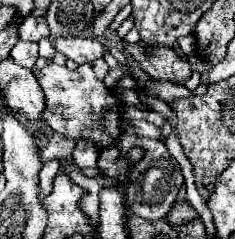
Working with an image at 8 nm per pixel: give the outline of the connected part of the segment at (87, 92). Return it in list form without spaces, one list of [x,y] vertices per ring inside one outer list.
[[[104,59],[84,63],[74,71],[56,63],[48,63],[44,69],[34,69],[34,75],[46,97],[46,123],[64,137],[90,139],[98,145],[98,149],[112,145],[120,135],[120,111],[116,93],[106,89],[102,83],[106,73],[108,65]]]

